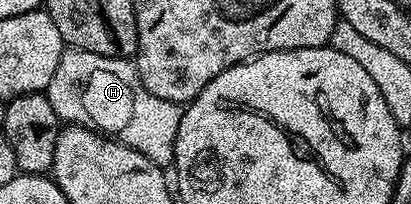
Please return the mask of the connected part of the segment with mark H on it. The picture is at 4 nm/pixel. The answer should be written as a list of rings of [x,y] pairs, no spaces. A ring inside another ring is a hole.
[[[67,48],[61,62],[57,62],[57,70],[53,70],[53,82],[49,82],[45,95],[60,121],[93,128],[145,154],[154,164],[174,165],[177,126],[181,126],[184,105],[149,94],[130,59],[105,58],[101,54]]]

